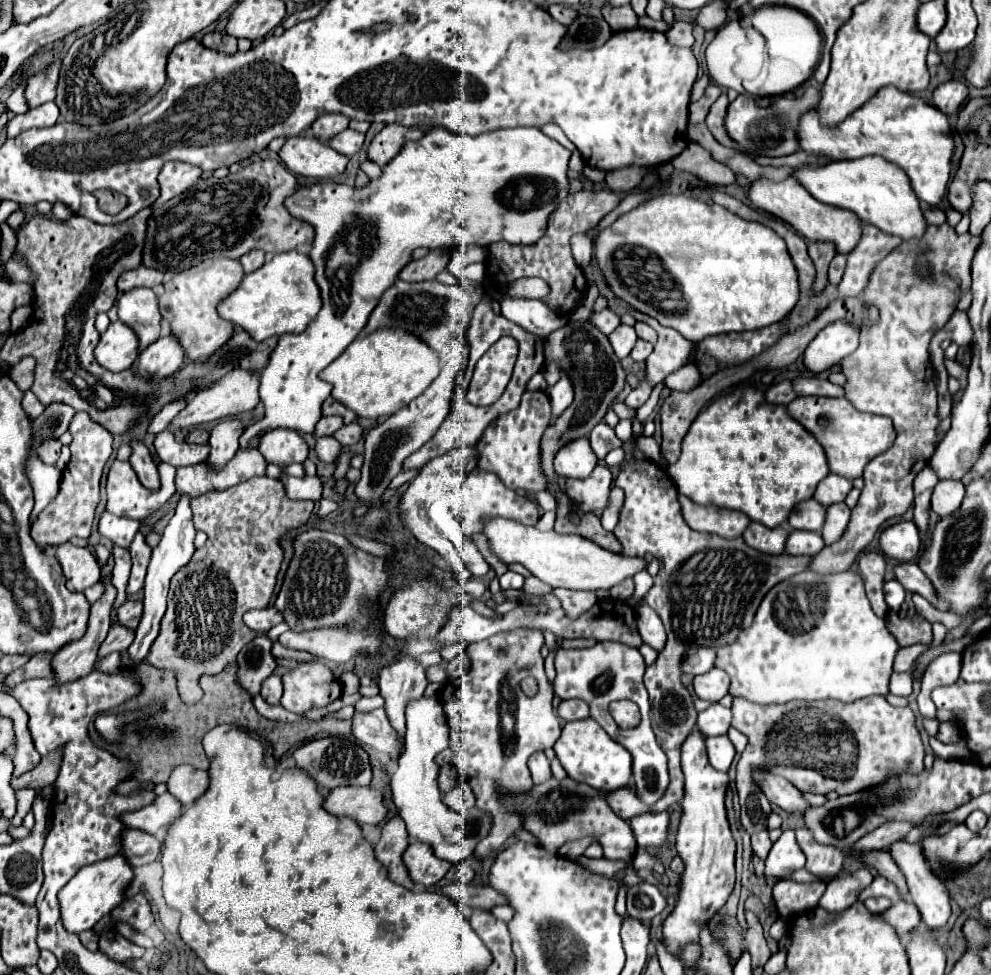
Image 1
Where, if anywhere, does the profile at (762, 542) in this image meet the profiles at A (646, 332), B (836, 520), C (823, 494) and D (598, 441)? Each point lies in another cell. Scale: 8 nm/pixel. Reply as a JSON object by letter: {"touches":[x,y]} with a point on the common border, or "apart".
{"A":"apart","B":"apart","C":"apart","D":"apart"}

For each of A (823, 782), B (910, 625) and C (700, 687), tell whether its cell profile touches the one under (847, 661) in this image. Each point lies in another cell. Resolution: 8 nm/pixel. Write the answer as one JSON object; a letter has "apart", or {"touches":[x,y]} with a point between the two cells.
{"A":{"touches":[806,701]},"B":{"touches":[891,632]},"C":{"touches":[727,675]}}

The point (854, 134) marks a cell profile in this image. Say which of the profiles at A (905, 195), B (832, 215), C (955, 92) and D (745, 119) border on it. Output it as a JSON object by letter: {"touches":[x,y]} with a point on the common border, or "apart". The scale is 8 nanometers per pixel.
{"A":{"touches":[890,162]},"B":"apart","C":{"touches":[938,108]},"D":{"touches":[799,123]}}

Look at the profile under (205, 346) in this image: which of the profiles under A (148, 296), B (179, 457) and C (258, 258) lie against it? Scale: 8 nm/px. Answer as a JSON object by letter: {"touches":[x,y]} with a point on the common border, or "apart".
{"A":{"touches":[158,307]},"B":"apart","C":{"touches":[241,266]}}

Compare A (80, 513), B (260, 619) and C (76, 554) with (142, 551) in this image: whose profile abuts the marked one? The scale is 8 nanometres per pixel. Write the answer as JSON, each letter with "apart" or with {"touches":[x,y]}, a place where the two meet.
{"A":"apart","B":"apart","C":"apart"}

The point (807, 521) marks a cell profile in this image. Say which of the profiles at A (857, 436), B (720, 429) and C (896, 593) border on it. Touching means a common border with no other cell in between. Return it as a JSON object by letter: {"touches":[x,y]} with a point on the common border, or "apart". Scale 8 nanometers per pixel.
{"A":"apart","B":{"touches":[796,505]},"C":"apart"}

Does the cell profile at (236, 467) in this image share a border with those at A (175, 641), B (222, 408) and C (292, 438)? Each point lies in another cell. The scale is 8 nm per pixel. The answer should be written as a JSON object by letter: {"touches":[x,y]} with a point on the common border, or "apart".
{"A":{"touches":[245,480]},"B":"apart","C":{"touches":[261,454]}}

